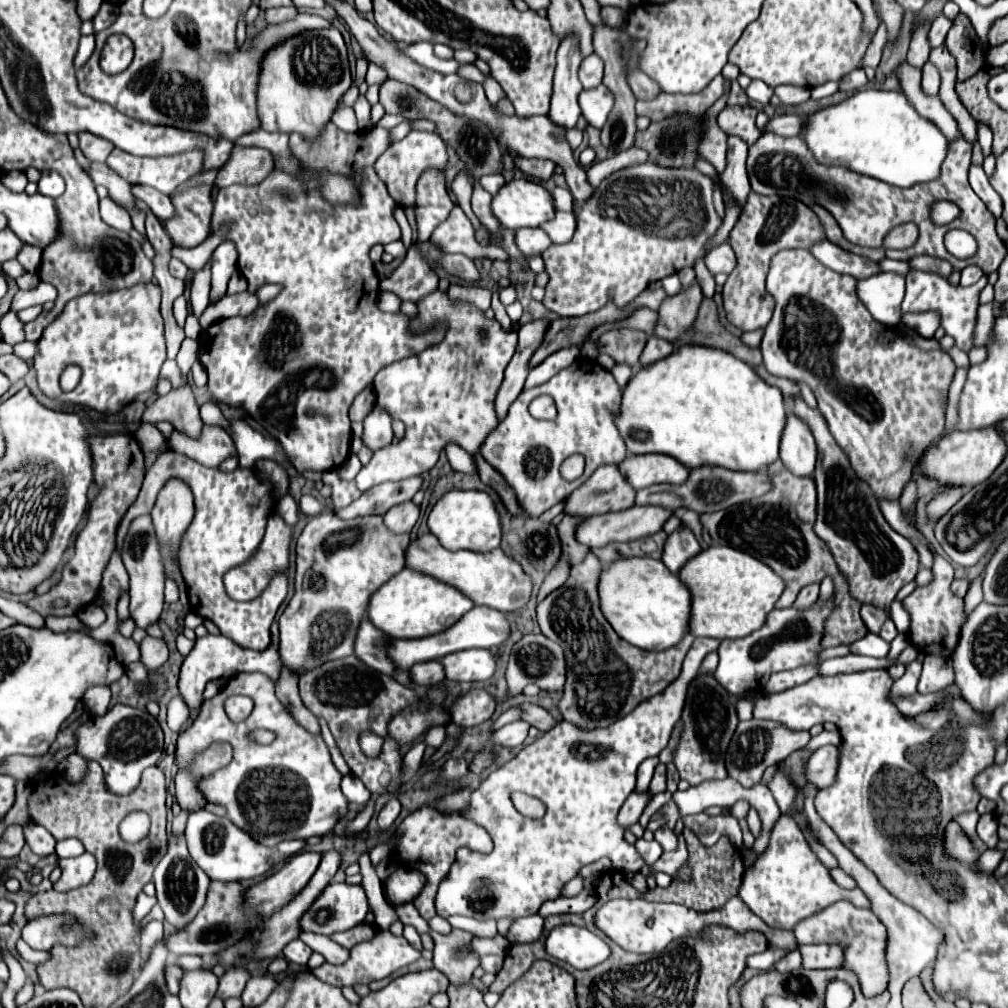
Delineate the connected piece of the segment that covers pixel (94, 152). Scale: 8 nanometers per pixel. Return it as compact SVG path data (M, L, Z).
M82 131L82 133L78 133L78 137L80 137L80 145L82 145L80 149L88 161L104 163L106 157L110 155L110 151L114 149L114 145L110 141L102 139L98 135L90 135L90 133Z

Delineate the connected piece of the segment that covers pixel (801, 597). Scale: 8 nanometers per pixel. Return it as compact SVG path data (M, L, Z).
M812 583L812 585L808 585L808 587L804 587L800 593L798 593L798 597L796 597L796 601L794 601L794 609L810 609L814 603L816 603L816 599L818 599L818 589L820 589L820 585L818 583Z

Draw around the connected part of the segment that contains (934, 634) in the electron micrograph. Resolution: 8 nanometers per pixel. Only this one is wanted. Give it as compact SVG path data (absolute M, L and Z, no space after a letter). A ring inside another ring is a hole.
M934 557L934 567L932 567L934 579L932 583L928 583L926 587L916 587L904 601L904 609L910 613L910 627L908 627L909 642L916 646L920 651L930 655L938 655L944 659L950 659L954 653L954 645L958 645L960 639L960 629L966 621L966 613L964 613L964 599L956 597L950 591L950 583L954 579L954 569L952 565L942 559L942 557Z

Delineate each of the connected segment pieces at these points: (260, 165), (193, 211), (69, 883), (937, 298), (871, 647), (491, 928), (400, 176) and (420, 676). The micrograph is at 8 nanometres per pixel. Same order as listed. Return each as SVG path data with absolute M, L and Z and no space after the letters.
M234 147L228 163L220 169L216 177L216 185L258 185L270 175L272 167L274 157L270 151L258 147Z
M200 187L172 197L174 217L165 222L165 228L176 245L196 247L208 237L214 209L210 191L210 187Z
M82 853L74 859L60 859L58 865L62 869L62 877L58 883L54 883L56 891L70 891L74 887L86 885L96 871L96 859L90 853Z
M912 269L906 275L906 297L902 301L902 313L922 313L922 311L940 311L942 315L942 327L948 335L956 339L956 345L962 351L970 351L974 347L974 327L978 317L978 297L980 291L986 287L988 275L982 275L982 279L970 287L952 287L944 277L932 275L926 271Z
M868 633L866 637L854 641L850 645L850 653L854 655L868 655L868 657L886 657L890 651L890 643L886 643L880 635Z
M451 916L448 922L454 929L469 931L479 937L494 937L497 935L497 922L493 919L481 921L473 917Z
M410 131L402 141L392 143L374 163L376 175L384 181L388 187L390 197L400 205L400 207L414 207L416 201L416 181L426 169L438 169L446 171L448 165L448 153L446 153L446 143L438 133L426 133L426 131Z
M426 661L426 663L416 663L410 669L410 679L416 685L422 687L430 687L436 685L440 681L444 681L444 669L440 665L440 661Z

